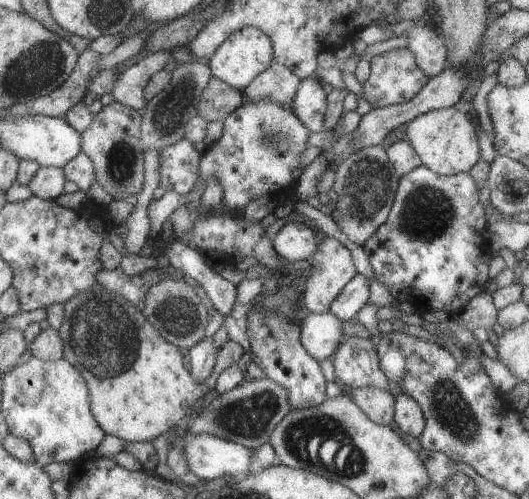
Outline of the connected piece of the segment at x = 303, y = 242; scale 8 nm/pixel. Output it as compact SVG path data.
M289 223L280 228L273 239L273 247L286 263L308 260L318 248L316 233L317 230L304 223Z

